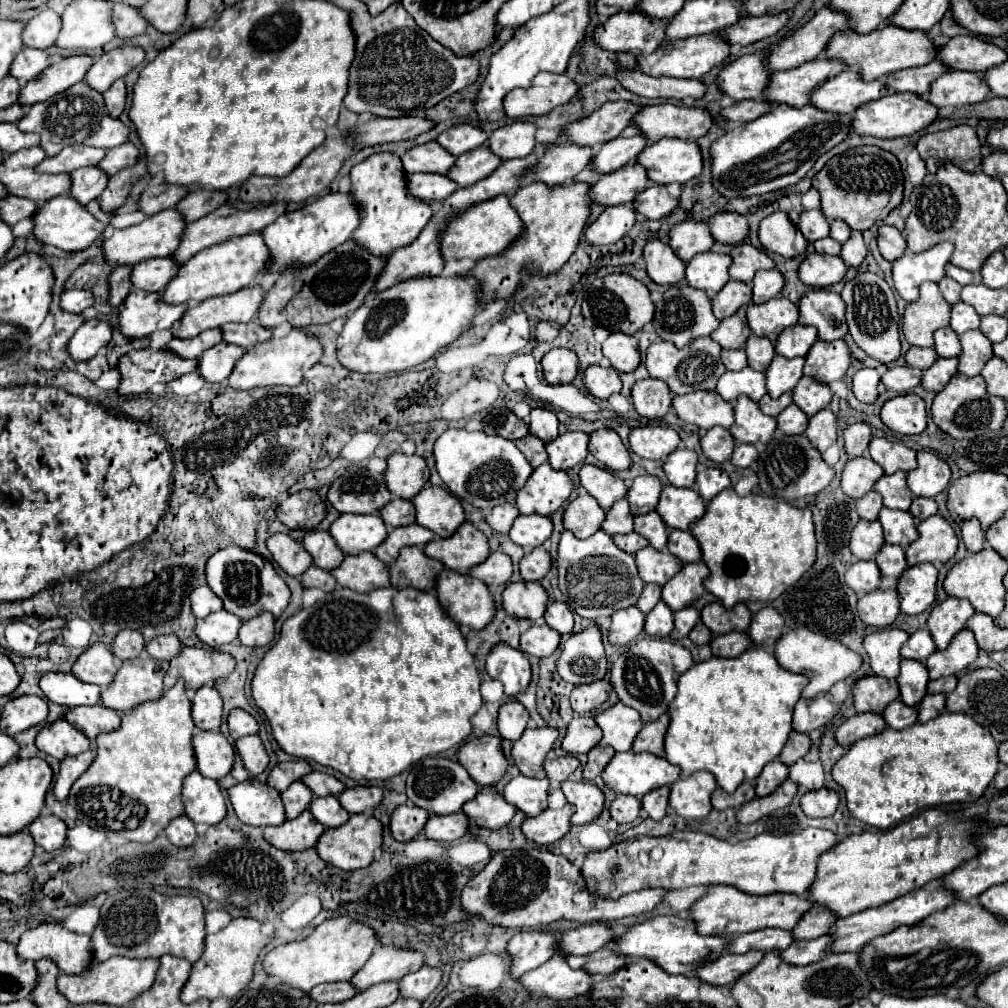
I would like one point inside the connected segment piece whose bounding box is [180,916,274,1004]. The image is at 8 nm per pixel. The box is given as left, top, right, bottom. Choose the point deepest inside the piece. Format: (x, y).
(227, 966)

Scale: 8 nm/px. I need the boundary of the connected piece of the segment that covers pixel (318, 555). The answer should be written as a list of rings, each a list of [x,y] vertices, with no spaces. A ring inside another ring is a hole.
[[[320,530],[306,532],[302,538],[302,546],[314,558],[314,564],[322,570],[332,571],[344,560],[344,554],[338,550],[336,542],[328,532],[320,532]]]

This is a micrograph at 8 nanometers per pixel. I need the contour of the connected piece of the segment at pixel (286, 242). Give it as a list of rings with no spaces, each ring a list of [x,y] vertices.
[[[330,192],[310,204],[306,204],[300,210],[288,212],[280,216],[280,220],[272,222],[268,228],[264,228],[262,236],[266,246],[272,252],[272,270],[270,272],[282,272],[282,268],[296,264],[296,266],[308,266],[338,244],[344,244],[354,230],[360,224],[360,214],[356,208],[356,202],[352,200],[352,194],[342,192]]]

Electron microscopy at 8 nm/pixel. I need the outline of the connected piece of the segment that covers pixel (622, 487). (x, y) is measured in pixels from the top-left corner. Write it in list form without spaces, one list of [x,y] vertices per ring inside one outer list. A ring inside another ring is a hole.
[[[592,464],[582,466],[580,484],[590,496],[594,496],[598,500],[598,504],[604,510],[608,510],[616,500],[624,498],[628,492],[624,480],[620,480],[614,474],[610,474],[608,470],[592,466]]]

